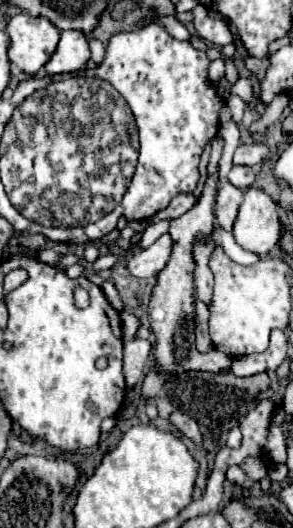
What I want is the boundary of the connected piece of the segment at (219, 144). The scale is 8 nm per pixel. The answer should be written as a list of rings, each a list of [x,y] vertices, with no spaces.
[[[216,136],[212,142],[212,156],[208,162],[208,180],[204,184],[204,190],[196,204],[182,214],[176,220],[170,220],[168,234],[174,240],[172,246],[172,256],[166,264],[166,268],[158,274],[158,282],[152,292],[152,300],[148,306],[148,320],[150,328],[156,334],[156,360],[160,364],[160,372],[168,374],[180,374],[188,370],[208,370],[208,372],[220,372],[230,368],[232,360],[224,354],[218,352],[208,352],[202,354],[196,350],[194,344],[194,326],[196,326],[196,314],[194,314],[194,294],[196,294],[196,284],[194,284],[194,244],[198,242],[200,236],[212,238],[212,228],[214,228],[214,202],[216,202],[216,190],[218,190],[218,162],[222,156],[224,148],[224,138]]]

